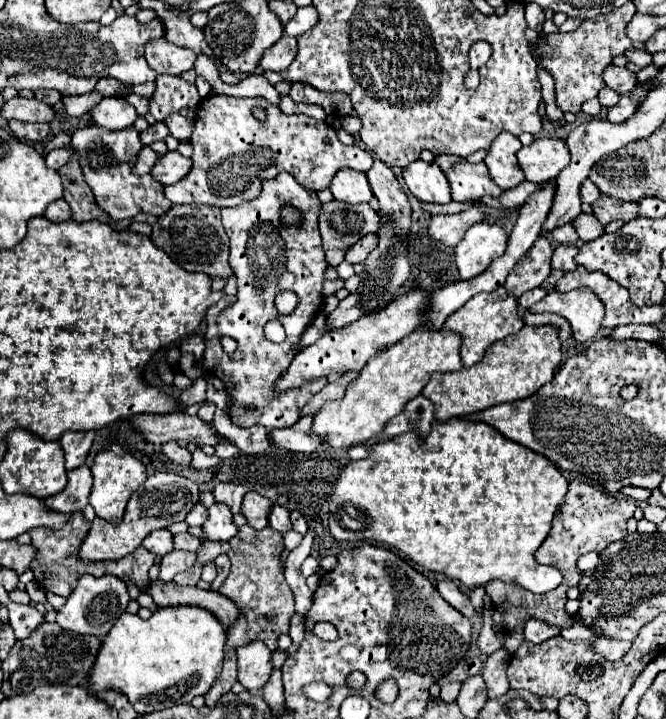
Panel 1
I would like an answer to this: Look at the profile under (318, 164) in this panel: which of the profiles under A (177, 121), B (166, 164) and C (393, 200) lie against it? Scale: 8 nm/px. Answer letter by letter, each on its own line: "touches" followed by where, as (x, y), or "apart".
A: touches (192, 130)
B: touches (183, 176)
C: touches (371, 166)

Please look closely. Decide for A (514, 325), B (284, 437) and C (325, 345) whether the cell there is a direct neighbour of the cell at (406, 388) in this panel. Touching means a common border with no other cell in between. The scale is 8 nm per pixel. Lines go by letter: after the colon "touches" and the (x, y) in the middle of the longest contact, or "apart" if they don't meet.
A: touches (460, 343)
B: touches (314, 433)
C: touches (386, 349)

